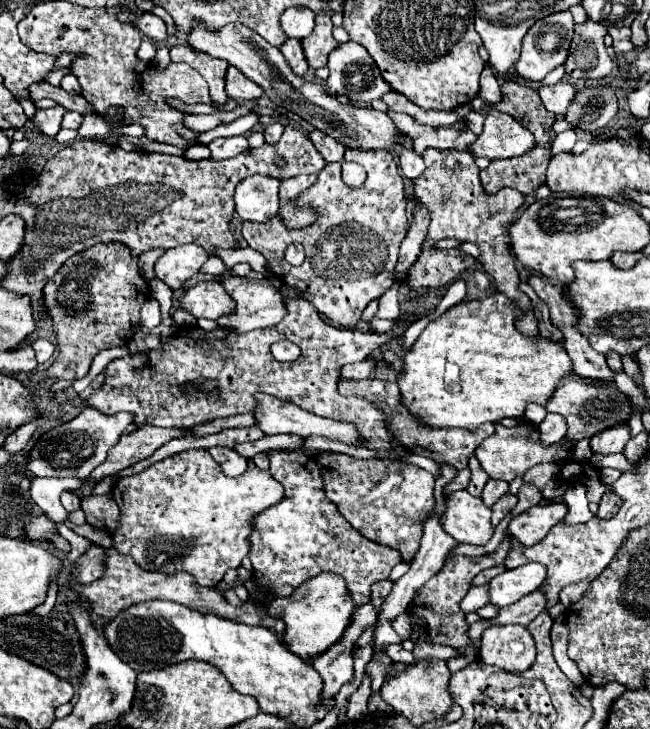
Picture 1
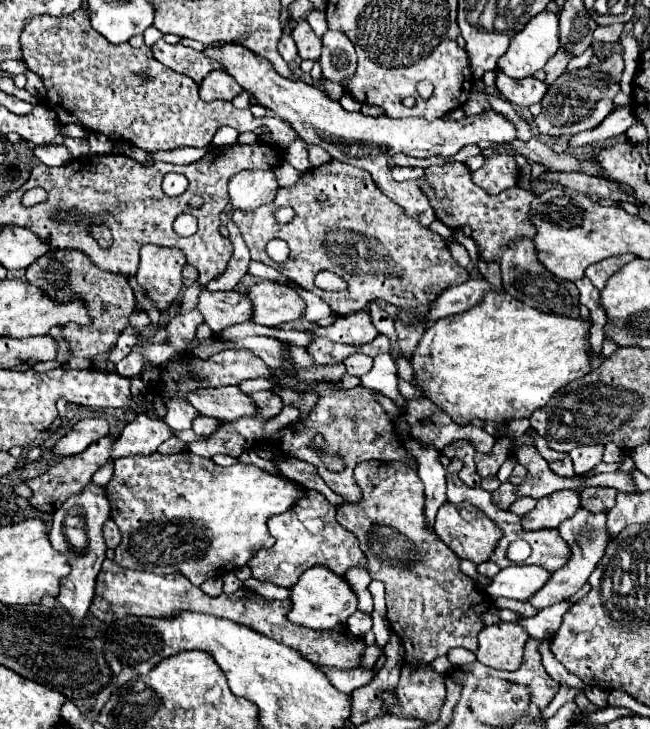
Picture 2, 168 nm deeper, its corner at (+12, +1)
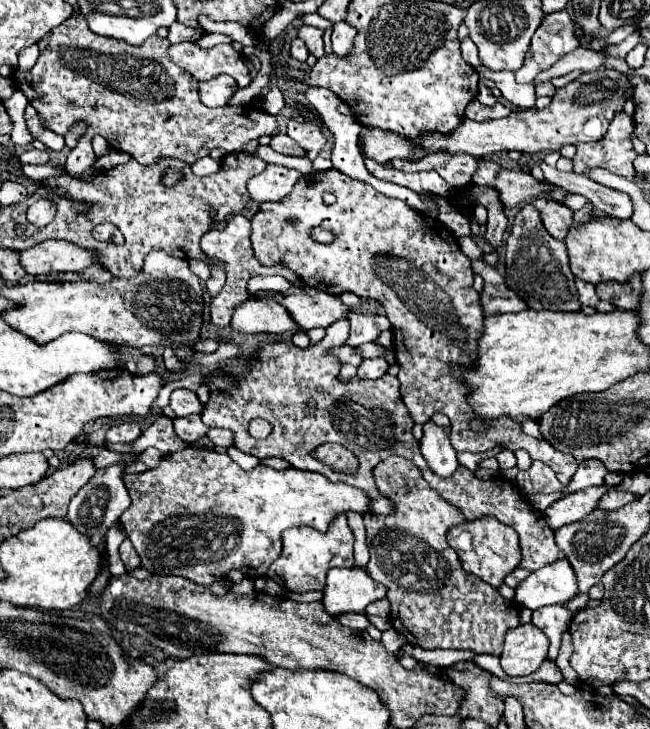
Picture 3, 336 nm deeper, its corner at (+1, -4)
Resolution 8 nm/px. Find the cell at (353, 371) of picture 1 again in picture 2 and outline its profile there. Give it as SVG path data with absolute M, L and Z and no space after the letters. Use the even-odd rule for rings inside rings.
M352 354L352 356L348 356L344 360L344 364L346 364L348 374L362 376L362 374L366 374L372 368L372 358L366 356L366 354Z

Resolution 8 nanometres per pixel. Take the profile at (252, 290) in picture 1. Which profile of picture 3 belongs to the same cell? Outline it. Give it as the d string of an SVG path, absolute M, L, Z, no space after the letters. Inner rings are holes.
M305 293L285 295L281 305L303 331L309 331L313 327L329 327L333 321L347 317L349 313L349 307L343 305L339 297L329 293L319 293L315 297L309 297Z

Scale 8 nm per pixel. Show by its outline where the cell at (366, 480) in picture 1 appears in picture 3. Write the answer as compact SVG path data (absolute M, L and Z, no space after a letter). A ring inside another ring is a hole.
M395 455L387 457L373 469L373 477L379 493L393 503L393 511L389 515L365 515L367 547L371 553L367 573L373 581L383 583L389 589L389 617L393 627L411 645L419 645L425 649L469 649L473 653L499 655L503 651L503 633L519 625L519 607L503 599L495 587L487 585L479 577L471 577L465 569L461 569L461 561L447 545L445 533L449 527L463 523L465 517L459 513L459 509L447 505L447 501L443 501L425 483L419 469L411 465L411 461L403 461Z

